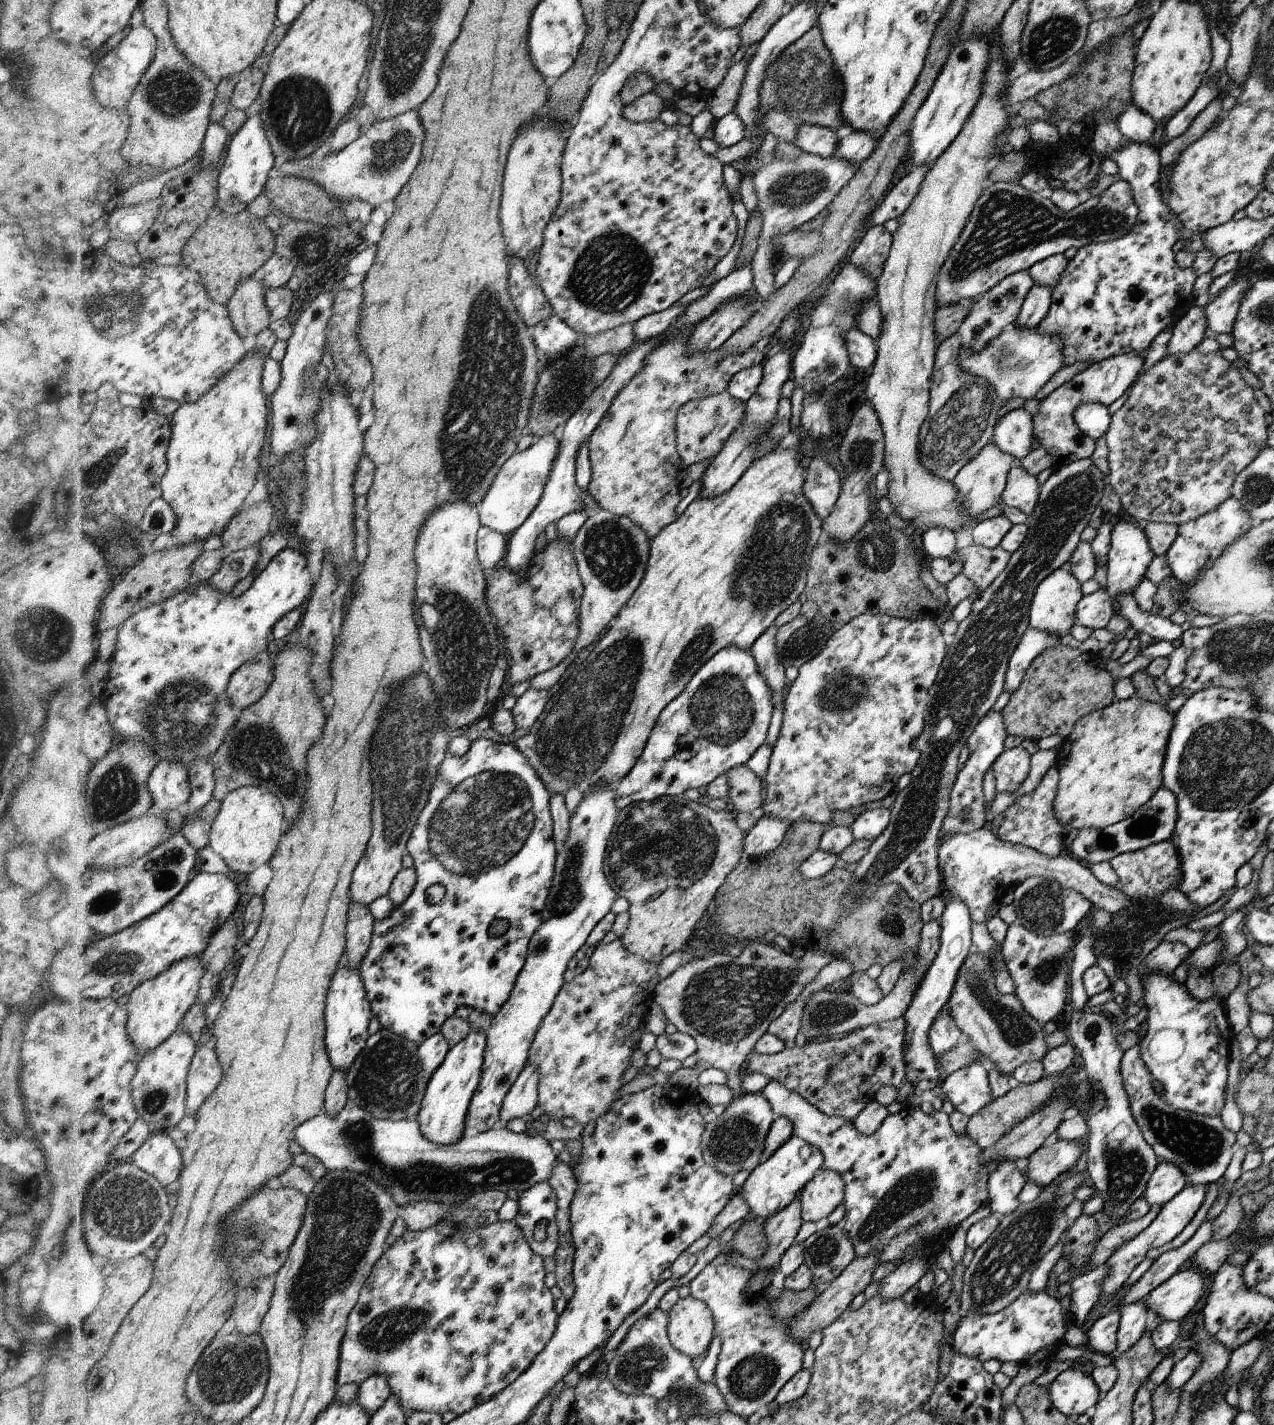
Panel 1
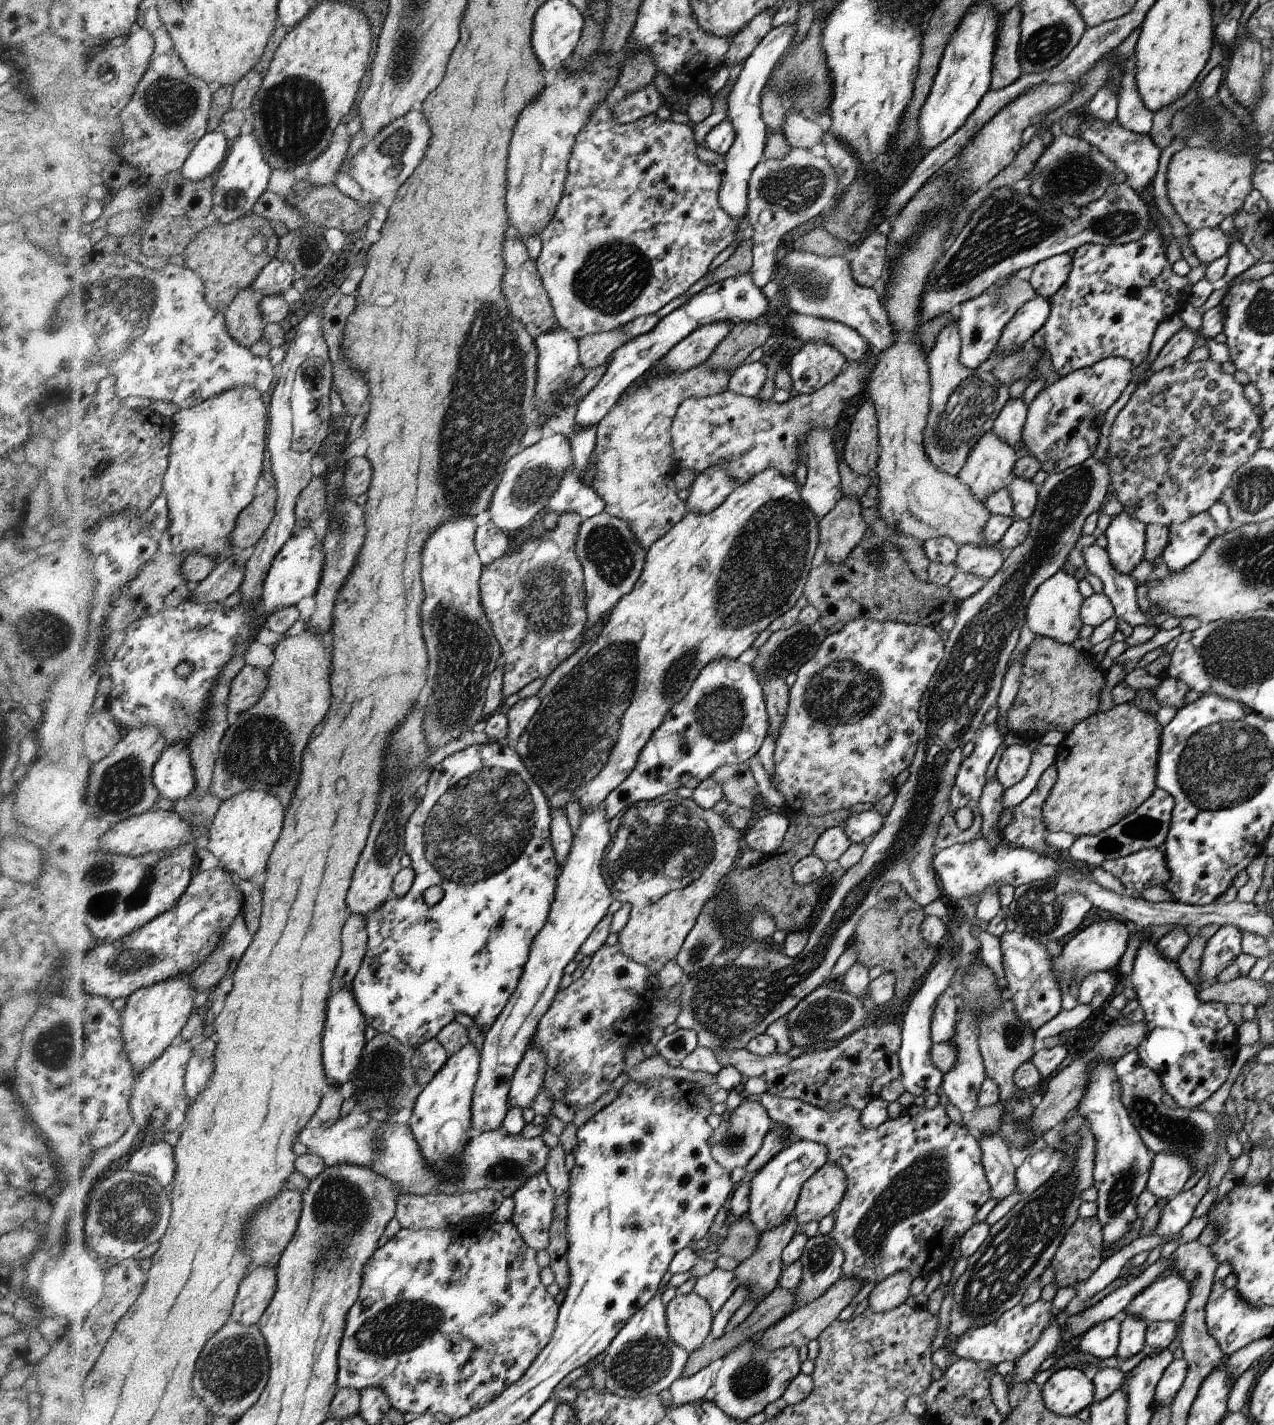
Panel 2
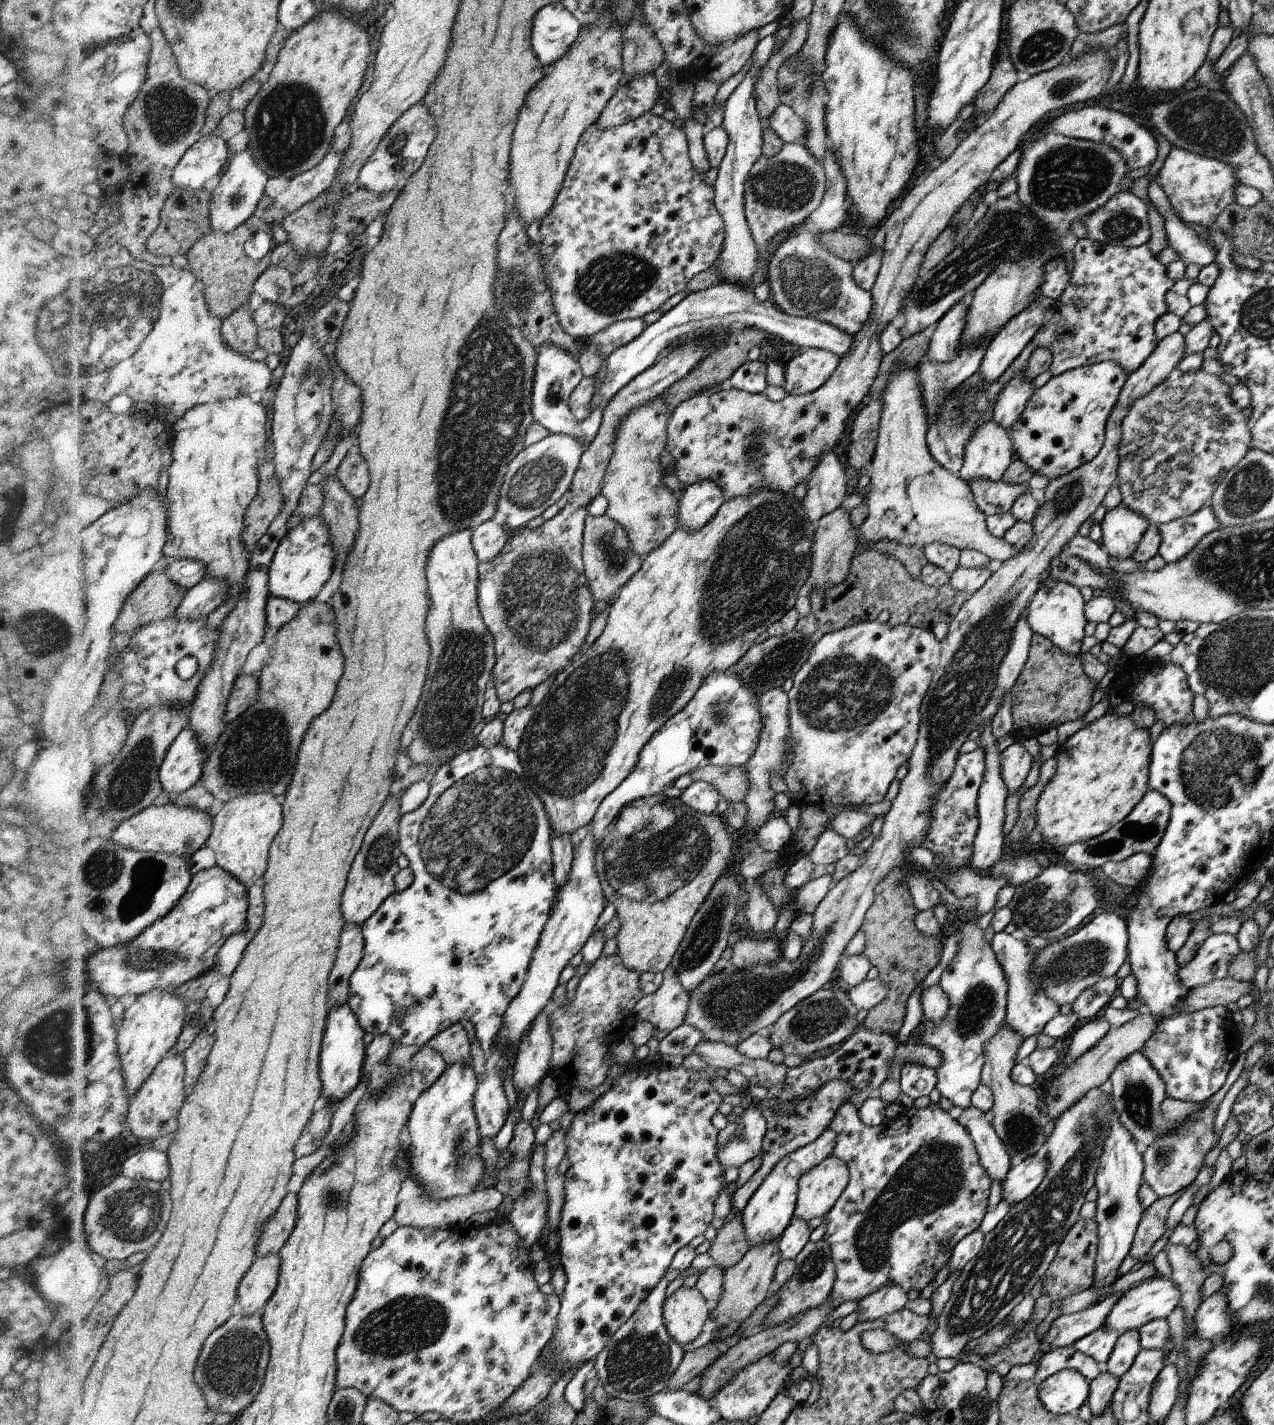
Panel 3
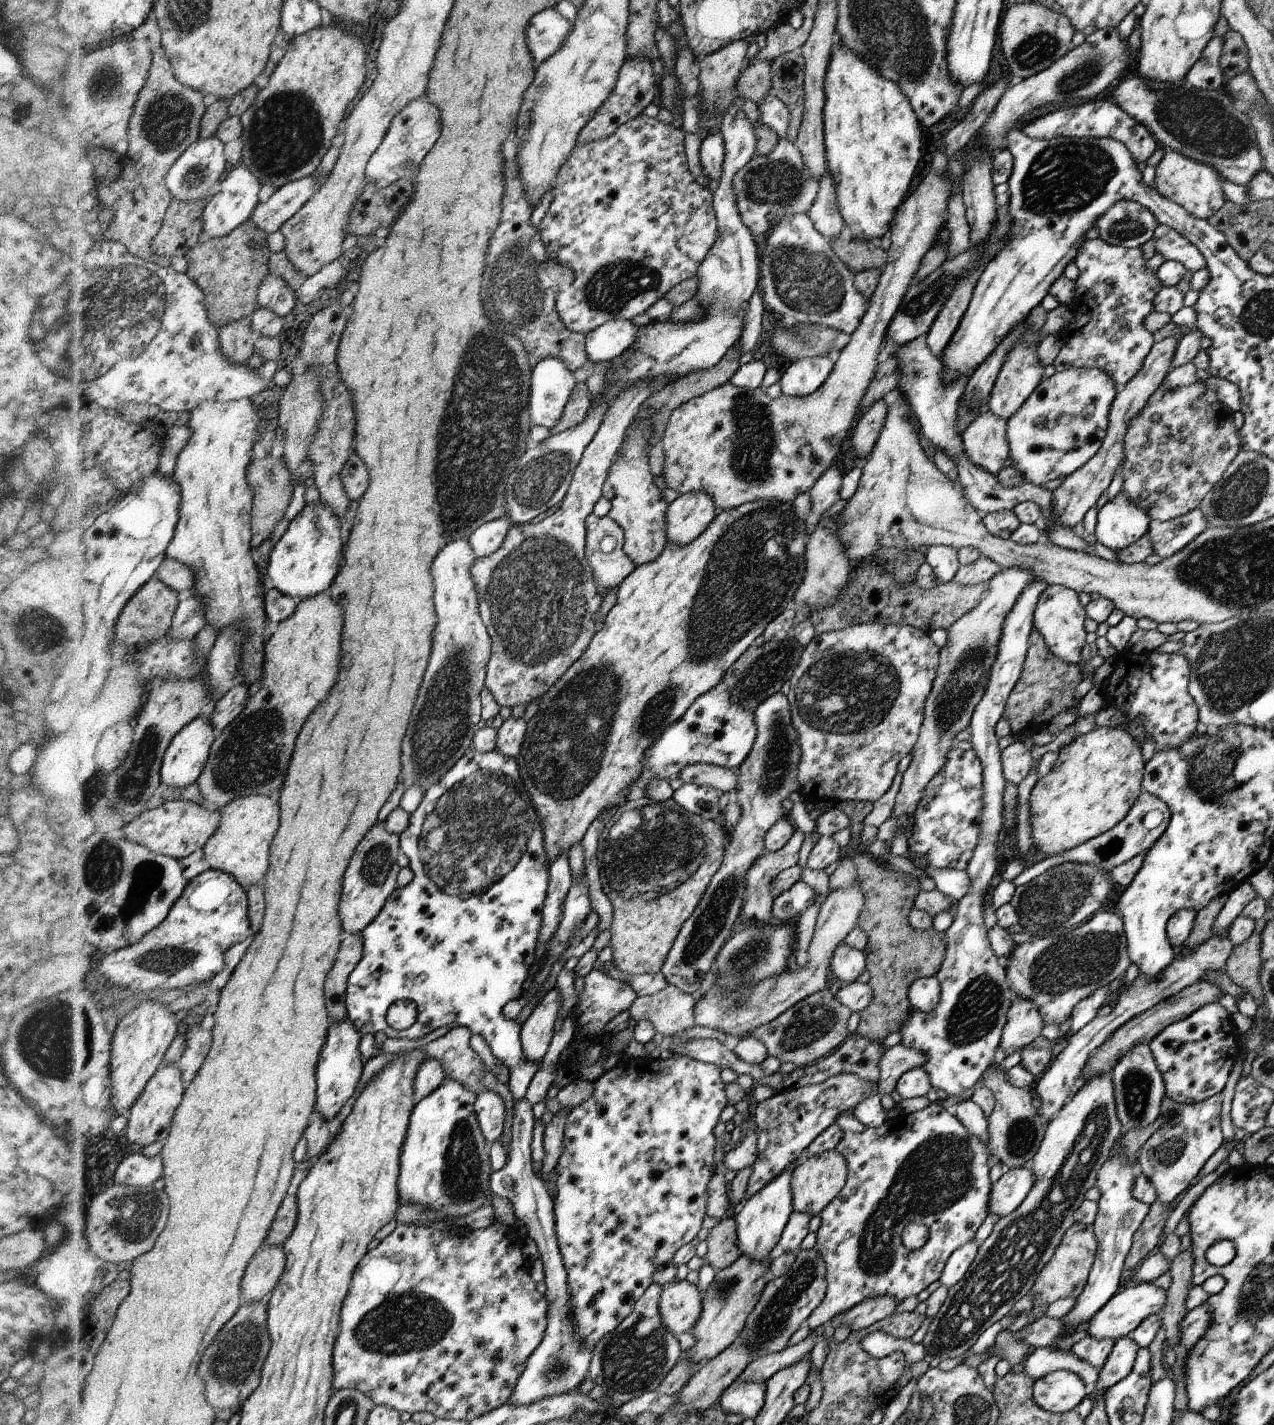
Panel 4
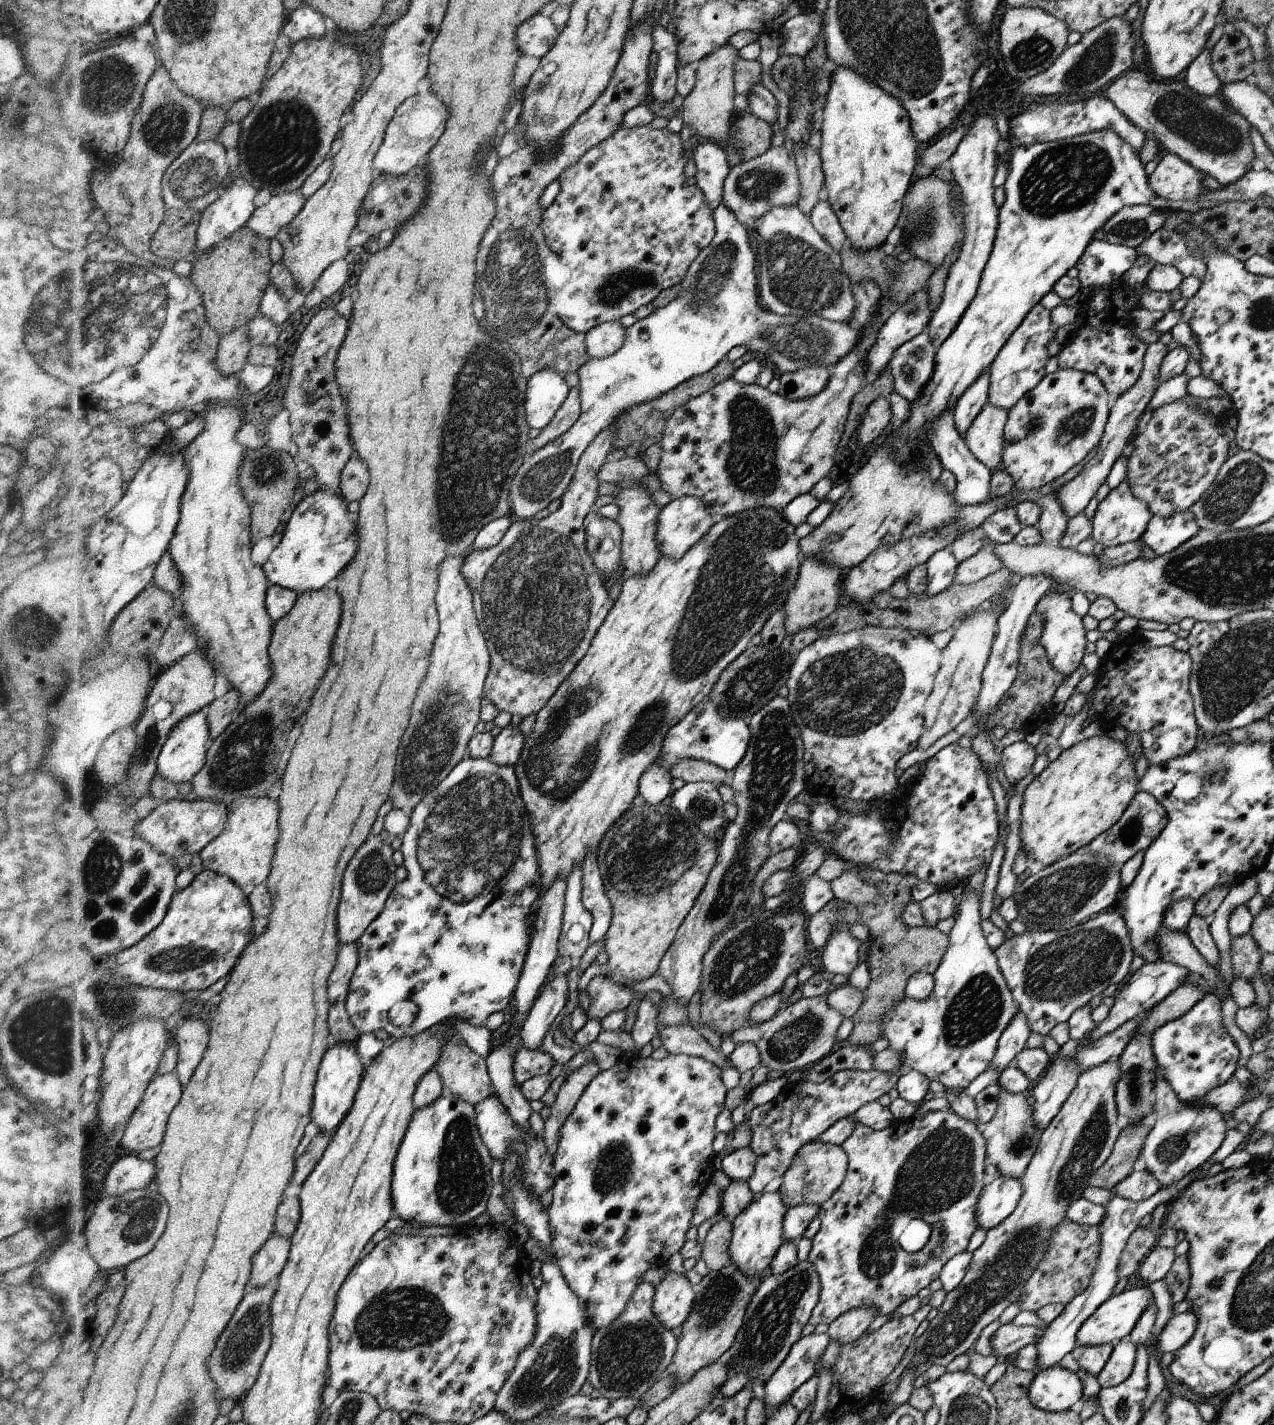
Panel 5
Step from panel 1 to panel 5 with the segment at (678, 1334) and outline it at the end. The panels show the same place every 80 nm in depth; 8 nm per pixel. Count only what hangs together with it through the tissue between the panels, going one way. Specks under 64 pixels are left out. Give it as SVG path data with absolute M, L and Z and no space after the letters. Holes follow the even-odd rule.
M670 1271L655 1287L655 1301L652 1310L667 1330L682 1328L695 1309L695 1292L692 1292L686 1276Z

